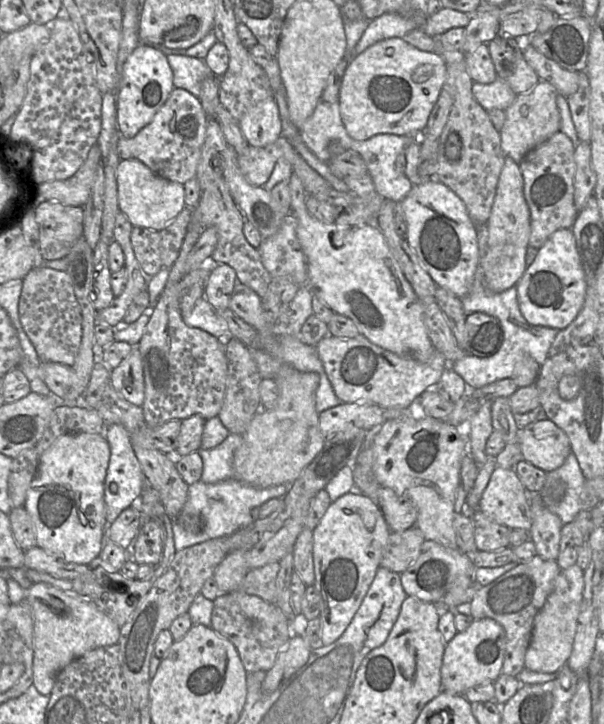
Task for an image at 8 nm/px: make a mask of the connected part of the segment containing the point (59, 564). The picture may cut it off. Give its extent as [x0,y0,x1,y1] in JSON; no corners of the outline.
[24,547,92,580]

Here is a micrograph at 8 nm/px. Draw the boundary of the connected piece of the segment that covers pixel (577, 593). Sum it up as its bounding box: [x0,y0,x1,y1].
[525,564,584,674]

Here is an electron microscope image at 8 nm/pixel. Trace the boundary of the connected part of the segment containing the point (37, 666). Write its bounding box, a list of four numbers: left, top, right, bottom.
[26,583,120,696]

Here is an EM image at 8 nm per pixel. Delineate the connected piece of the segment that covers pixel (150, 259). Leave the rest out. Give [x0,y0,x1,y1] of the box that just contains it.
[130,226,162,277]

